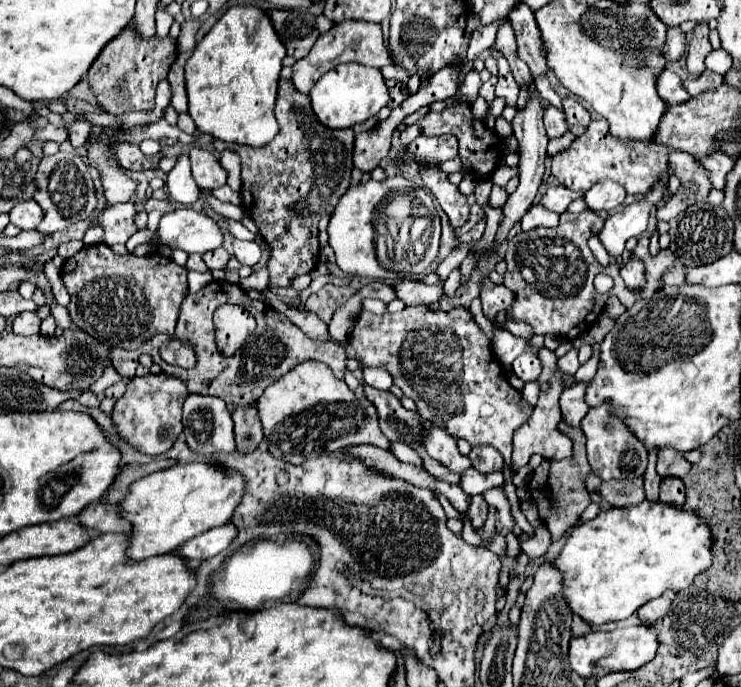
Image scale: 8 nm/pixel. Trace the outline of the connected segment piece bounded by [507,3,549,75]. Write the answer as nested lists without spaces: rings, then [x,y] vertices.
[[[517,3],[511,9],[507,21],[511,23],[511,27],[515,31],[519,59],[523,59],[529,65],[533,75],[547,73],[549,69],[547,69],[545,61],[543,61],[543,49],[539,49],[539,29],[535,25],[533,11],[527,5]]]

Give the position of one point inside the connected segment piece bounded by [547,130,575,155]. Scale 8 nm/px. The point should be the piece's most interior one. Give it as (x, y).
(557, 145)

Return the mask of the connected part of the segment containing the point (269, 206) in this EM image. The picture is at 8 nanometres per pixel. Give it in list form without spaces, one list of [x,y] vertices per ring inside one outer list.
[[[291,67],[281,69],[279,77],[279,93],[275,103],[275,117],[279,121],[279,133],[277,137],[267,143],[263,149],[251,149],[243,145],[235,145],[235,153],[241,157],[241,197],[243,197],[243,211],[253,217],[259,233],[263,235],[265,243],[271,247],[271,261],[269,261],[269,275],[273,285],[287,287],[297,275],[311,273],[317,265],[319,255],[319,229],[317,223],[325,213],[331,213],[339,201],[339,197],[349,189],[351,181],[351,153],[353,153],[353,141],[355,133],[353,129],[341,129],[331,131],[319,121],[315,121],[315,115],[311,113],[309,97],[293,89],[291,83]]]

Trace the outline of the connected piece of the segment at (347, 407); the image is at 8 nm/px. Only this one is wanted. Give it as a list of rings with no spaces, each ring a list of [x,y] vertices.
[[[303,361],[283,379],[269,385],[257,401],[257,411],[269,453],[293,465],[351,445],[369,443],[389,449],[389,441],[379,429],[375,407],[365,397],[357,399],[345,381],[337,381],[331,369],[319,361]]]

